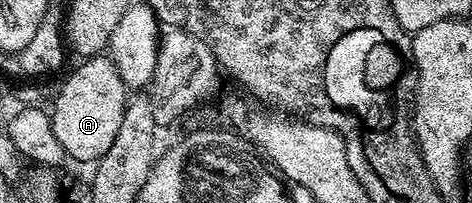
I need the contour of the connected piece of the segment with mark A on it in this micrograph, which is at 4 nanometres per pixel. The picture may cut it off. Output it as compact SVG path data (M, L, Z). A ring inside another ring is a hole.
M101 53L80 61L68 75L68 80L56 95L56 104L50 107L54 137L62 145L69 160L95 164L114 142L122 125L126 102L126 88L118 69L107 54Z

